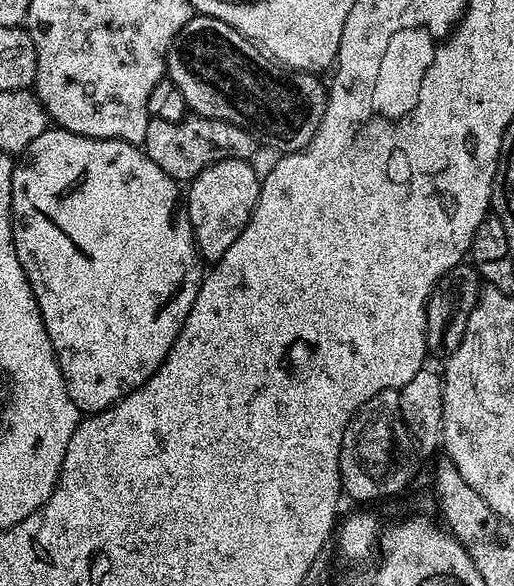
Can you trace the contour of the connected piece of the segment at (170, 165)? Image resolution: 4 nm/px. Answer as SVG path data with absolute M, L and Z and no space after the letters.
M186 115L179 122L168 122L166 119L154 117L147 123L147 135L145 136L144 151L167 175L171 175L178 183L188 183L198 177L203 169L209 165L219 163L223 159L243 159L249 161L255 155L258 140L245 128L244 125L227 123L219 119L207 119L196 115Z

